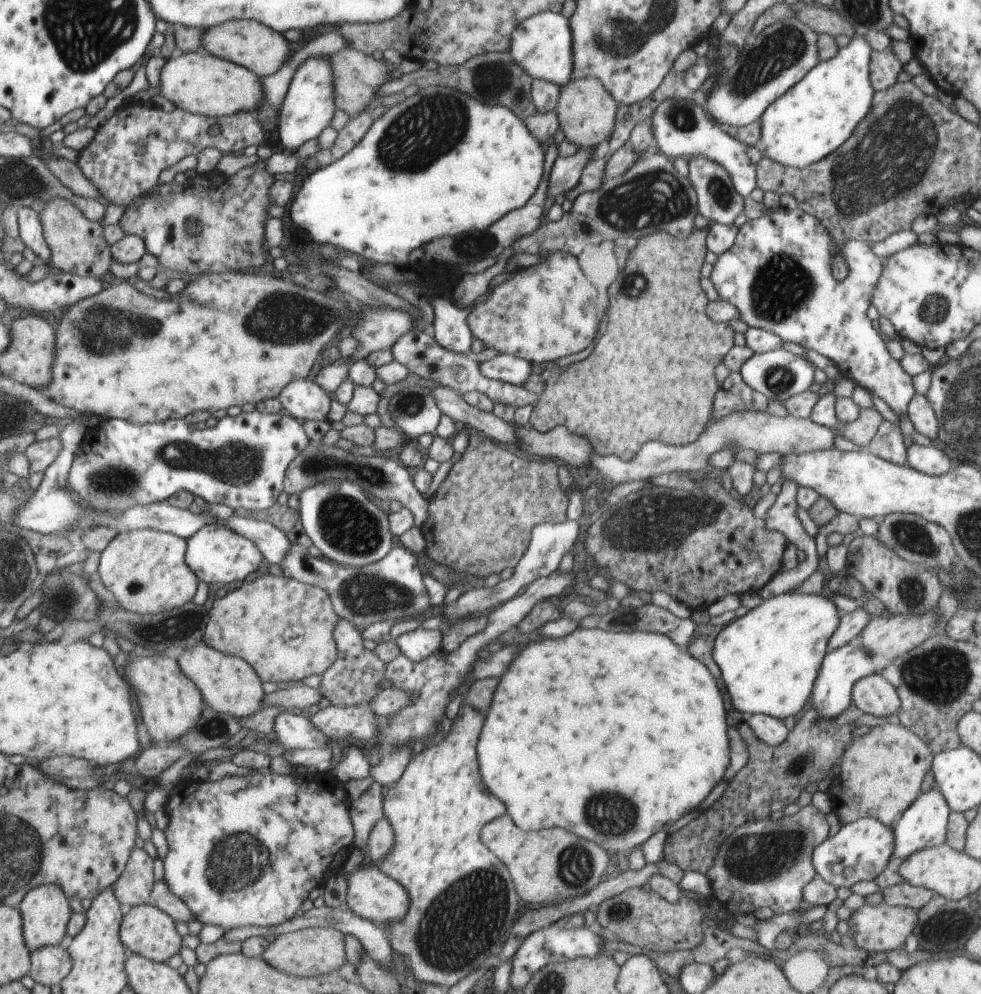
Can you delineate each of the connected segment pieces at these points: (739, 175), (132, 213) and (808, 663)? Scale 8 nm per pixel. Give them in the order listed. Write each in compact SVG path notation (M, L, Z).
M694 99L666 100L657 106L651 117L656 144L668 158L706 157L724 167L733 180L734 190L742 198L757 186L757 164L763 159L760 146L750 146L736 140L720 124L712 122L705 108Z
M255 158L249 167L244 167L233 175L213 170L187 179L184 185L176 182L160 185L155 191L145 192L129 204L118 224L126 235L143 238L147 252L156 256L161 269L168 266L192 277L208 273L208 270L210 273L224 273L224 268L258 268L266 262L266 254L270 252L264 248L264 222L269 218L268 208L273 204L270 191L276 182L274 175L266 169L266 162L267 160Z
M794 591L763 600L762 604L728 623L715 640L713 659L721 670L734 708L742 713L762 713L782 720L788 715L798 714L811 698L814 681L827 653L828 641L838 628L840 619L838 607L832 600L817 593Z

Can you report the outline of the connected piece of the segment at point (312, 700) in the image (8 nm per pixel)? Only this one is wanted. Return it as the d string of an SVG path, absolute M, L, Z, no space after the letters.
M302 682L295 688L281 686L277 692L266 695L263 700L263 708L267 706L284 707L290 711L293 708L307 710L310 706L318 704L323 696L318 688L310 688Z

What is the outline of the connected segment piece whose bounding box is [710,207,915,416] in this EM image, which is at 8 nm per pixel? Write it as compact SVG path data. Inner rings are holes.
M780 207L765 210L760 218L748 219L739 228L734 244L718 255L710 278L719 298L735 306L739 318L749 328L764 329L779 336L782 342L794 342L830 358L842 375L882 398L898 416L907 413L909 402L915 395L912 377L890 356L880 330L874 329L866 315L883 270L883 261L872 252L867 242L847 240L838 246L818 217L804 212L800 207L794 210ZM834 256L842 256L849 268L842 282L834 279L830 269Z

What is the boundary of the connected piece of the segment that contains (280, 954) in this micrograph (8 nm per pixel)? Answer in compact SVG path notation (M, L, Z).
M332 927L307 928L303 931L278 935L267 946L263 959L276 970L295 977L322 976L338 971L346 960L344 933Z

